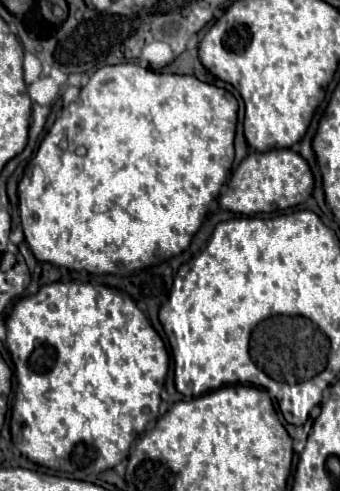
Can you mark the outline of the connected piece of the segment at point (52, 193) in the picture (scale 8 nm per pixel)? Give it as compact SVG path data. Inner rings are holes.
M120 63L120 65L106 65L98 69L90 81L80 89L80 95L74 103L64 107L60 119L54 121L48 135L42 139L36 155L26 165L24 175L18 183L18 207L20 207L20 219L26 243L34 257L38 261L52 263L56 267L66 267L74 271L86 271L92 275L130 275L134 271L140 271L144 267L154 265L160 259L172 259L180 253L184 253L194 237L194 233L200 229L204 217L208 214L209 205L218 197L228 171L234 161L234 131L236 131L236 115L238 115L238 101L236 97L220 87L208 85L198 81L192 75L166 75L166 73L154 73L150 69L144 69L136 63ZM84 145L86 155L76 155L76 147Z

